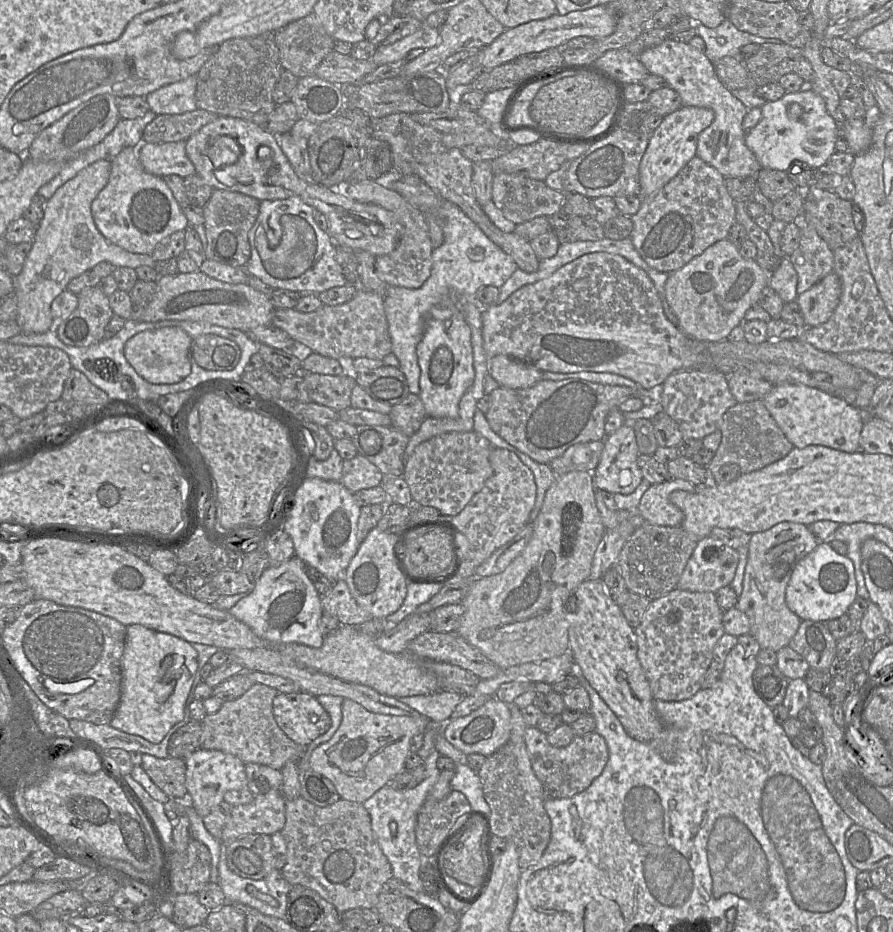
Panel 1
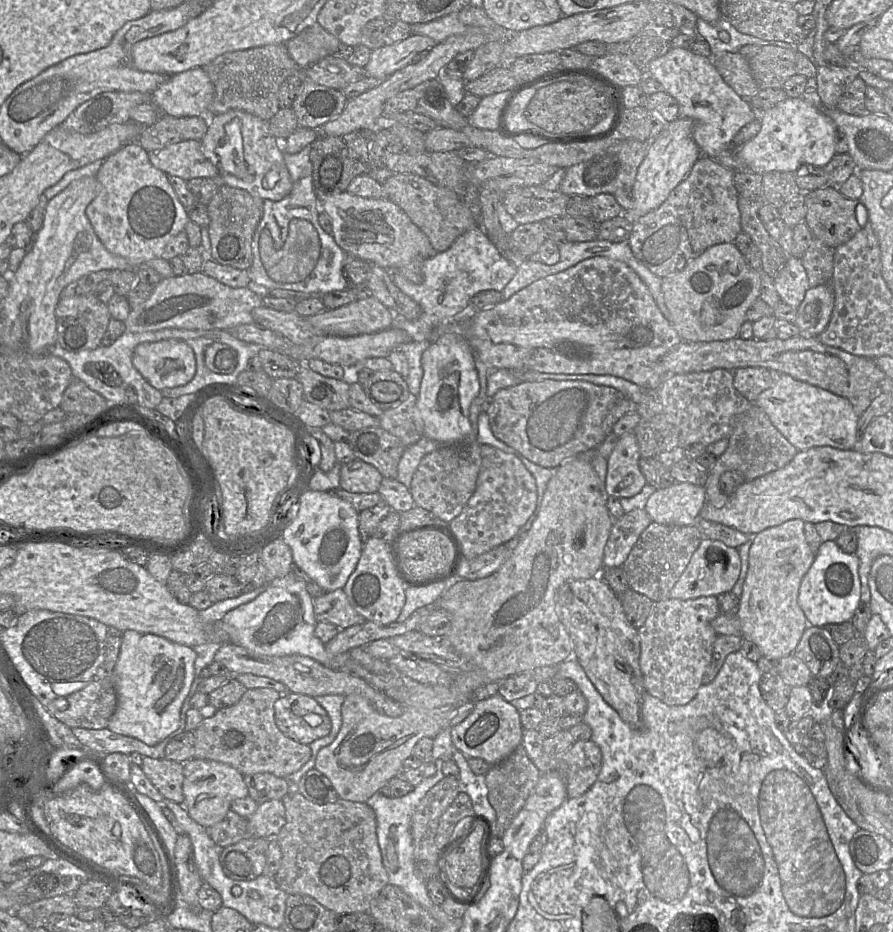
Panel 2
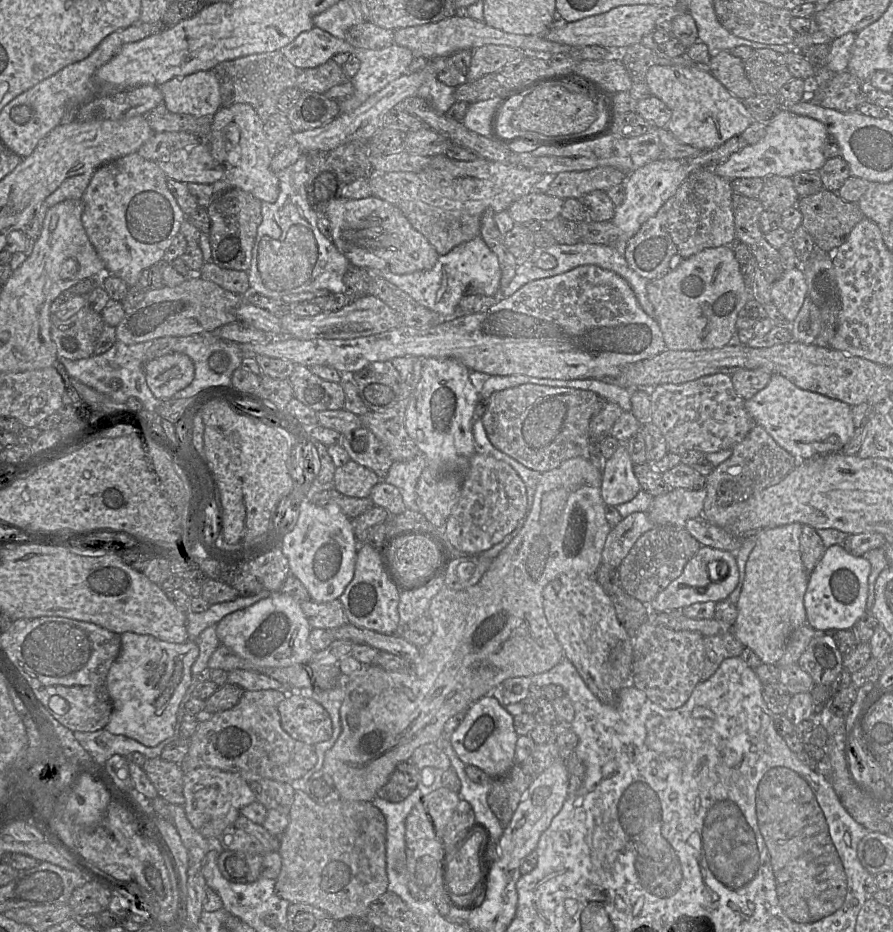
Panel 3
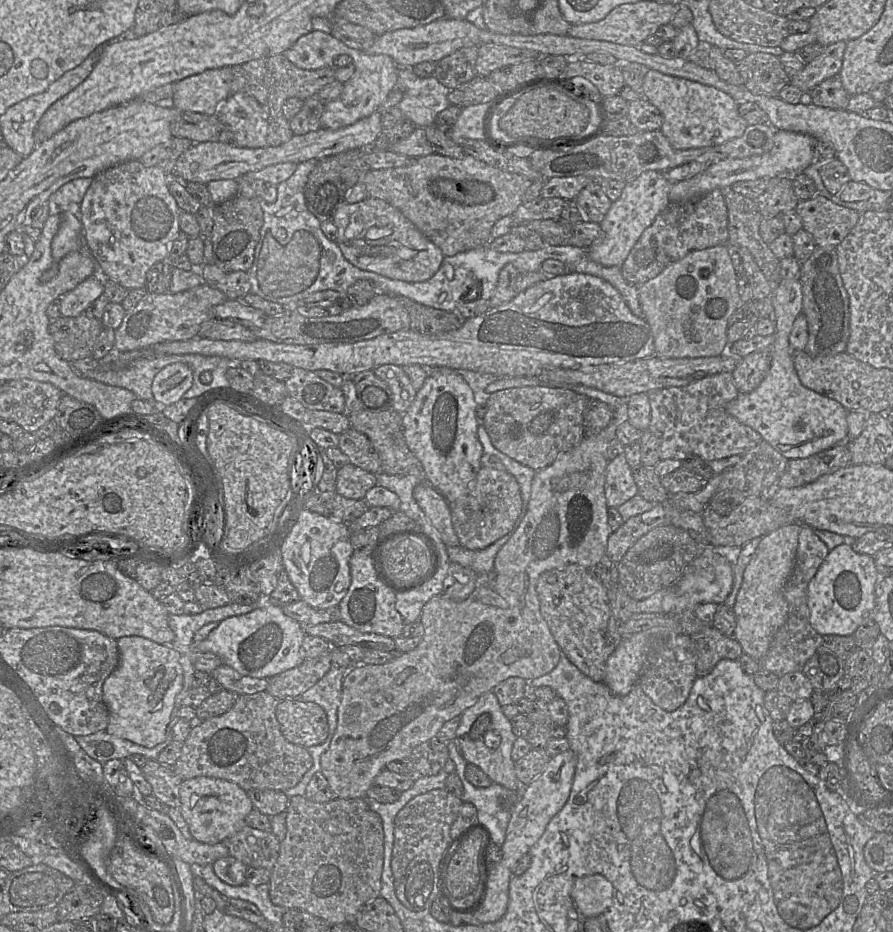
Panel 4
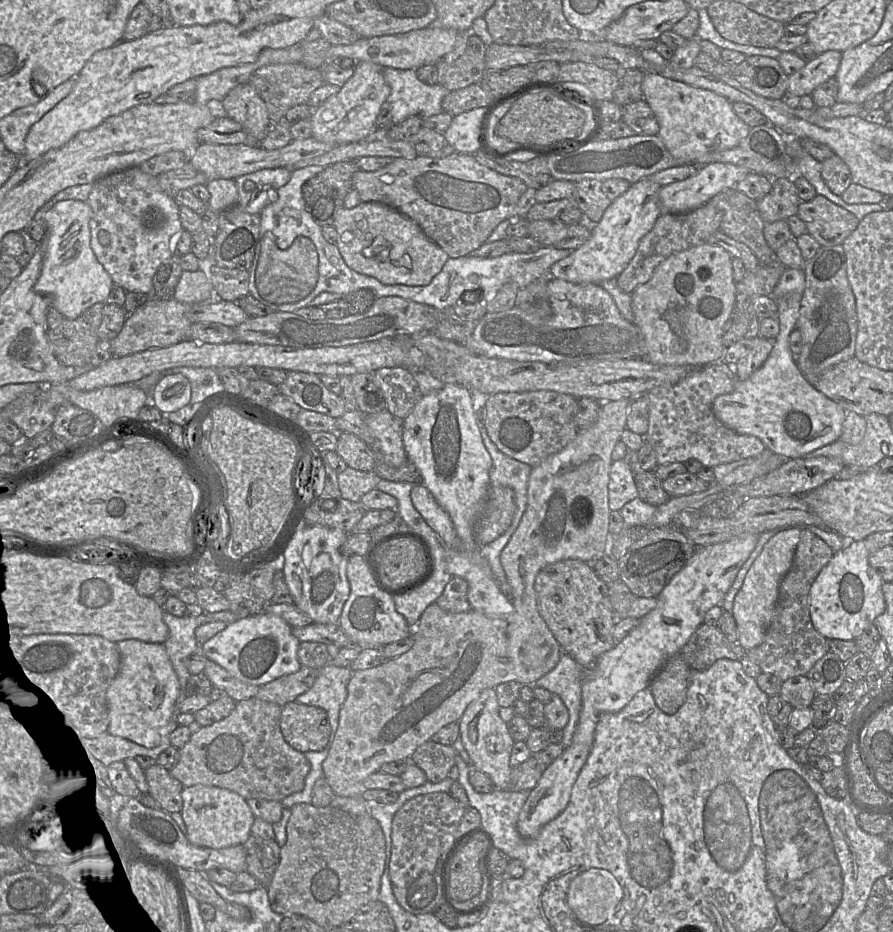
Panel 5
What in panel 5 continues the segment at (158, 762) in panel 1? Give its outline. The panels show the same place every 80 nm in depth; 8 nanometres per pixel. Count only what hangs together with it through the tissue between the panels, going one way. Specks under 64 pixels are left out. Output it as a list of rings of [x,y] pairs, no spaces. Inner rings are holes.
[[[155,762],[144,769],[149,794],[160,808],[167,813],[180,812],[182,809],[181,791],[183,785],[174,778],[169,770]]]

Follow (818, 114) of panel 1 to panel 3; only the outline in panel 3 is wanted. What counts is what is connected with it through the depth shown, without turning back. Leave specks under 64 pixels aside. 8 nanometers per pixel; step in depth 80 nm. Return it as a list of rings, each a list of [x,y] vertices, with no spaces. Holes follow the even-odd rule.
[[[780,108],[767,123],[766,134],[761,141],[744,146],[712,170],[729,181],[737,178],[765,179],[768,176],[792,178],[800,172],[818,172],[826,162],[823,147],[828,136],[821,122]]]

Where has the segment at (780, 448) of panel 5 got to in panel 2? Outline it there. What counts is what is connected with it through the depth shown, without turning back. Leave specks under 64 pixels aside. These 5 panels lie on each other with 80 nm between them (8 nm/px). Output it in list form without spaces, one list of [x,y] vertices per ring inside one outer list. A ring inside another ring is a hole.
[[[789,257],[784,268],[773,279],[773,285],[780,300],[797,310],[809,289],[807,274],[801,260]],[[771,370],[773,385],[761,392],[755,402],[768,416],[772,425],[797,451],[830,446],[840,450],[854,449],[858,441],[859,417],[850,400],[825,389]]]

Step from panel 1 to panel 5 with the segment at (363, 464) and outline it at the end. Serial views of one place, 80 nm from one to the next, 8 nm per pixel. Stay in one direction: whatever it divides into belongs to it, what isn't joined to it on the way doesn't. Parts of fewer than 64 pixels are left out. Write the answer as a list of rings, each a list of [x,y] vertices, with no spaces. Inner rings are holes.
[[[347,467],[338,474],[341,496],[352,502],[359,502],[363,495],[377,488],[380,479],[374,471],[360,471]]]

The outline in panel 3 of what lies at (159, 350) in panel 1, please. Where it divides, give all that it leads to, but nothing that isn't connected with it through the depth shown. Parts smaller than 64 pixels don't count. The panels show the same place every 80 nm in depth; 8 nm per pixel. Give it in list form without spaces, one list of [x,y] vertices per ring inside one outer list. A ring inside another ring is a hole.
[[[169,353],[149,361],[145,366],[146,383],[156,398],[168,400],[194,379],[195,367],[183,353]]]

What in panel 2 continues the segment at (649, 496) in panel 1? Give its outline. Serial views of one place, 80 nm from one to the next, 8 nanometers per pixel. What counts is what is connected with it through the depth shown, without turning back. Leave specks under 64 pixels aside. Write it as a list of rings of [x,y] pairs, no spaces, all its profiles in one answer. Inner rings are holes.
[[[674,482],[667,488],[655,490],[644,510],[653,523],[664,526],[691,526],[704,503],[704,487]]]

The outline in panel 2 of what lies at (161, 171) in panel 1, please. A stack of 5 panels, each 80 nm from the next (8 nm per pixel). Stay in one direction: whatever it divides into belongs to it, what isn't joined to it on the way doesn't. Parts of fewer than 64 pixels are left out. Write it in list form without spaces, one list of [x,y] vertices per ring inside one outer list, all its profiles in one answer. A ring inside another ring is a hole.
[[[186,140],[148,153],[154,167],[166,175],[177,176],[185,181],[193,178],[216,178],[219,169],[203,154],[201,143]]]

